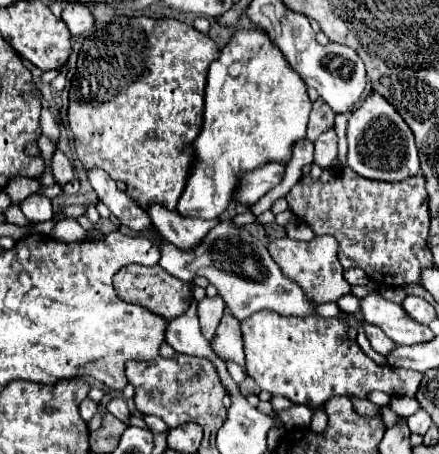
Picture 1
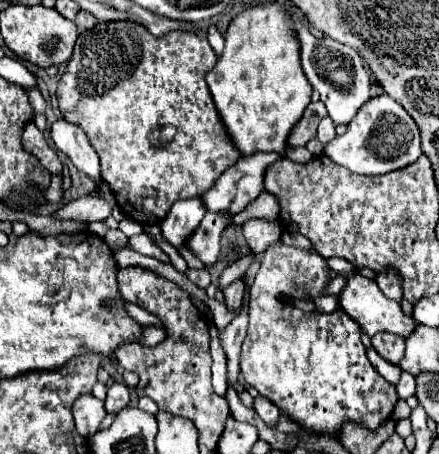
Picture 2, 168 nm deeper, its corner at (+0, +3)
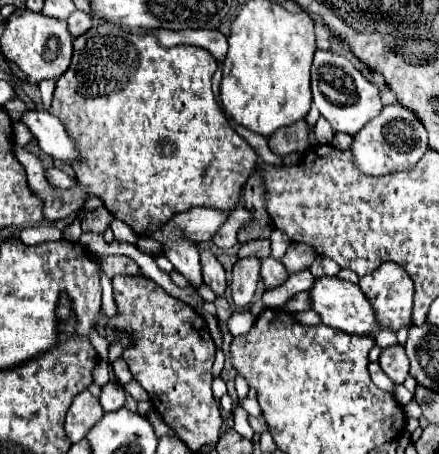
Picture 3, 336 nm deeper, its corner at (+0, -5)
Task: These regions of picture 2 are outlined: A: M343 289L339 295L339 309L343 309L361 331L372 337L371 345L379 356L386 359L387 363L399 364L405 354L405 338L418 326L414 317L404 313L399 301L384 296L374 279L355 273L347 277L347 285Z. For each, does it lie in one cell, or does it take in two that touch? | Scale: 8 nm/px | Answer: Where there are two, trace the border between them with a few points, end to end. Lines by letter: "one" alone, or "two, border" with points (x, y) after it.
A: two, border (372, 337), (378, 332), (388, 332), (399, 335), (404, 339)

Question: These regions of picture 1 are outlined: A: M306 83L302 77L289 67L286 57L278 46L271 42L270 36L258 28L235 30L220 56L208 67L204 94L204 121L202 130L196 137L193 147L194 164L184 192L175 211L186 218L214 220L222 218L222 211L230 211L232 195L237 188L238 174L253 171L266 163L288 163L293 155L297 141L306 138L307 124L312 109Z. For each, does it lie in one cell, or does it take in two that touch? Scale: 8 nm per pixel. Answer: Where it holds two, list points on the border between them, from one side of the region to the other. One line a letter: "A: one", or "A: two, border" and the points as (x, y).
A: one

